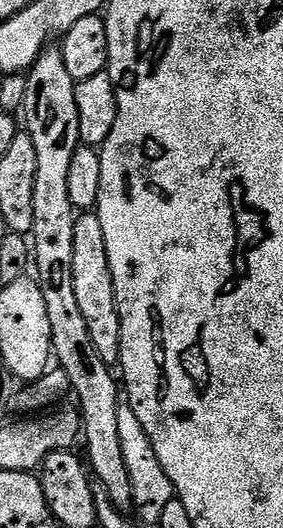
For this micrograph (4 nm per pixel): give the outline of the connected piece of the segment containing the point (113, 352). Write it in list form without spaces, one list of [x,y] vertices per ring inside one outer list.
[[[81,212],[73,219],[75,240],[72,241],[71,281],[75,284],[75,301],[79,303],[79,312],[83,312],[83,320],[87,322],[87,333],[91,336],[91,344],[95,344],[95,352],[107,364],[113,364],[121,357],[121,325],[117,315],[115,288],[111,276],[111,266],[107,260],[107,242],[103,240],[103,224],[99,224],[96,212]]]

